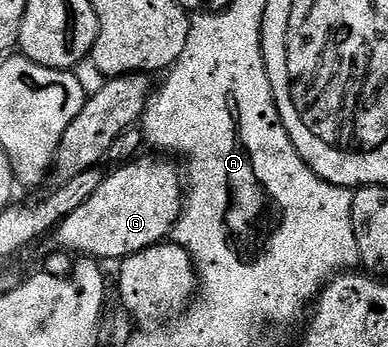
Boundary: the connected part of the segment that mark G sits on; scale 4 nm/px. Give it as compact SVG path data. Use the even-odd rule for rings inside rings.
M139 157L123 163L102 180L100 189L56 228L57 246L78 257L95 261L121 261L152 245L163 242L173 232L174 223L182 214L184 179L170 162L162 157ZM163 159L163 160L162 160ZM75 251L75 252L74 252Z

